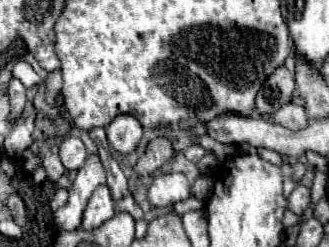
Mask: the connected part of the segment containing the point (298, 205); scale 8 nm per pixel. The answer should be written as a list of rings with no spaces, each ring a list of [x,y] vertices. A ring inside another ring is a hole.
[[[298,183],[296,189],[288,197],[288,209],[294,211],[296,215],[302,215],[308,209],[308,205],[310,205],[310,189]]]

